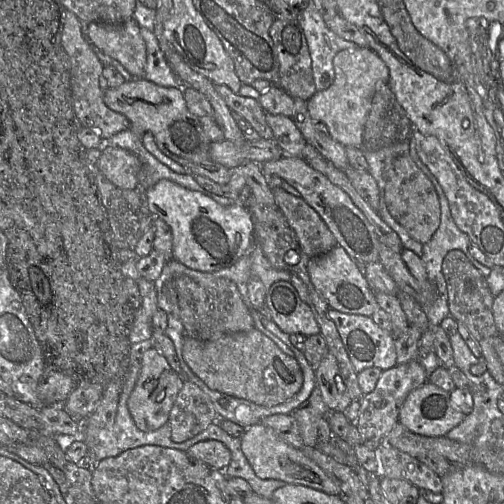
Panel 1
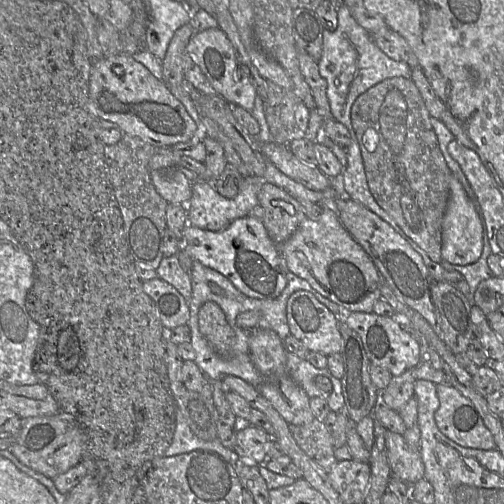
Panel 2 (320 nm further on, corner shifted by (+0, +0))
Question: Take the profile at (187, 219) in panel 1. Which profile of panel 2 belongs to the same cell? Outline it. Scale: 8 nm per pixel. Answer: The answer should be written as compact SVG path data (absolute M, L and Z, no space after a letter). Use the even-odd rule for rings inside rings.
M245 216L235 219L222 231L200 229L187 223L179 250L185 250L193 260L227 277L234 286L251 298L275 299L288 283L286 266L279 247L271 240L262 219Z

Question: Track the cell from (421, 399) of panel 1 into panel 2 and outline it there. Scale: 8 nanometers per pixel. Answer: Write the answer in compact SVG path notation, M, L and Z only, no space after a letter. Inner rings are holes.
M450 383L437 384L437 394L440 405L435 422L441 433L463 447L496 449L491 432L470 399Z

